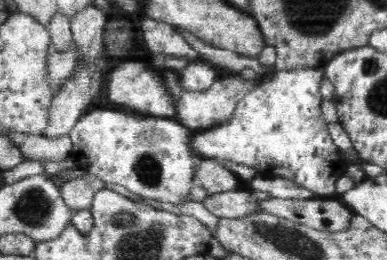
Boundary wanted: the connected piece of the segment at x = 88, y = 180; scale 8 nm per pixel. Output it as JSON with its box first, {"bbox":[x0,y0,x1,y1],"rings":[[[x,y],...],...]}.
{"bbox":[59,174,105,211],"rings":[[[82,174],[76,179],[59,186],[66,206],[72,211],[89,209],[92,206],[96,192],[105,188],[105,181],[94,174]]]}

